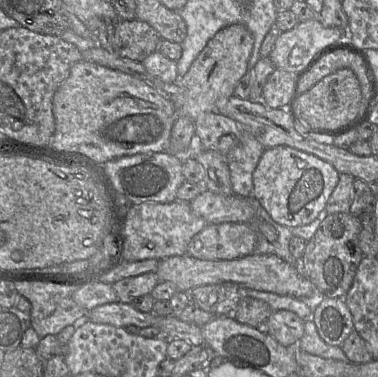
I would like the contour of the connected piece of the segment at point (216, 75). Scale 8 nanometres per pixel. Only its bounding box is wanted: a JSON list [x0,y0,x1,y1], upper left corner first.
[166,24,254,121]

